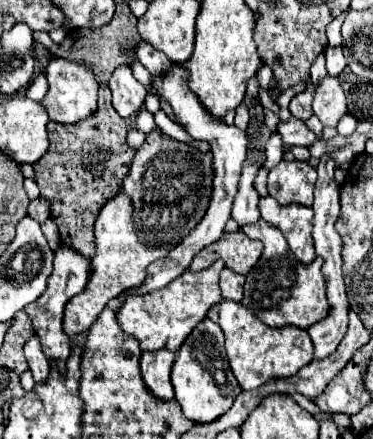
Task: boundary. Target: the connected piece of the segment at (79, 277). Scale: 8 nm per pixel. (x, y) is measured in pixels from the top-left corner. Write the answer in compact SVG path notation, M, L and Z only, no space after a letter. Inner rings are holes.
M61 245L57 251L55 251L55 261L53 261L53 273L51 277L47 279L47 289L43 293L43 297L39 297L39 301L27 305L23 311L29 315L29 319L33 321L33 329L35 333L39 335L41 339L41 345L43 345L43 353L49 357L49 359L57 359L59 363L63 363L69 353L71 353L71 345L69 345L69 337L67 333L63 331L63 309L67 305L67 301L81 293L87 285L91 277L91 259L89 257L83 257L83 253L75 251L73 247L67 247L67 245Z

